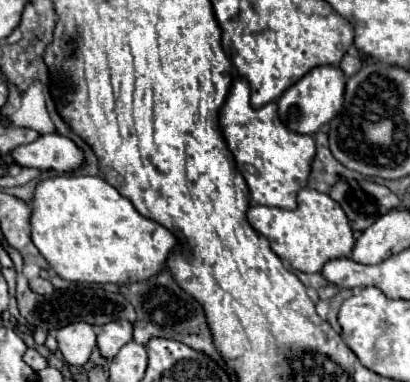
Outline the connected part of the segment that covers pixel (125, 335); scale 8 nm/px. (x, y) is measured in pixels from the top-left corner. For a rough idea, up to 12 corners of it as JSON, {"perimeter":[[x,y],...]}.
{"perimeter":[[110,321],[98,335],[102,357],[112,359],[132,341],[132,323]]}

